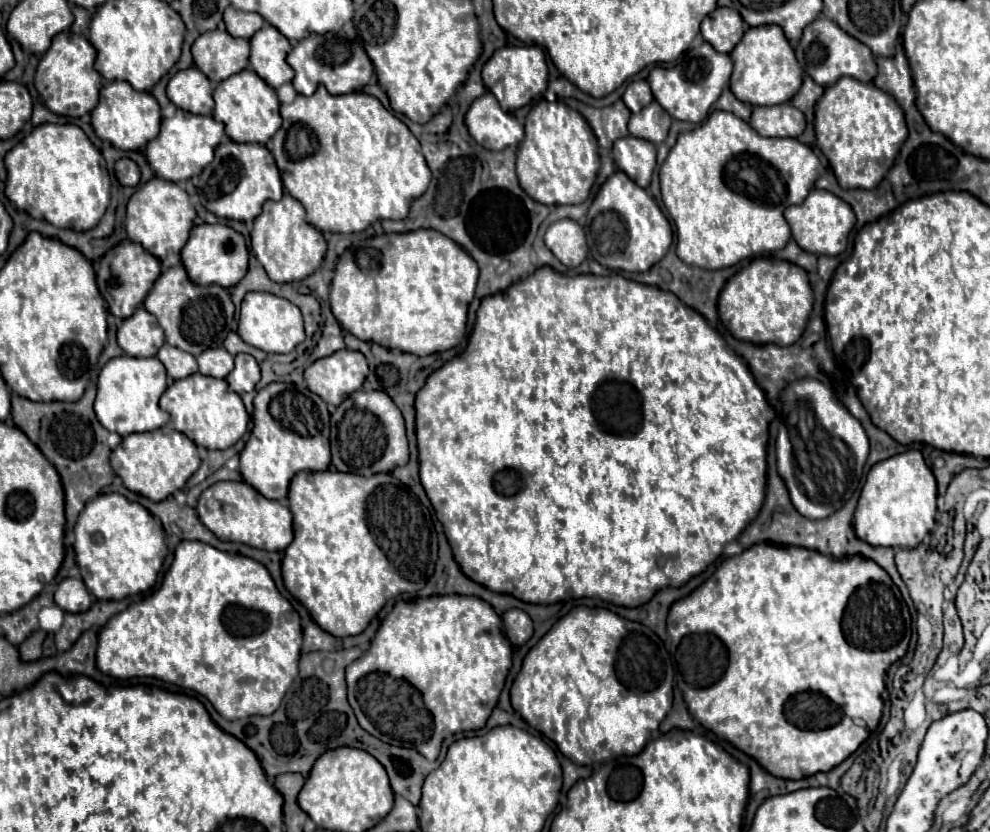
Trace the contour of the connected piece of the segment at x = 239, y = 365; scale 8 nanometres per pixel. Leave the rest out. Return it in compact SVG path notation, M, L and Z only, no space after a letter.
M239 353L235 357L235 369L227 375L225 379L231 387L231 391L243 395L247 391L253 391L255 385L259 383L259 365L255 361L255 357Z

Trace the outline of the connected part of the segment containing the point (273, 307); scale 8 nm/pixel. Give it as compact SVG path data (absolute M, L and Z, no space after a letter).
M251 291L245 295L241 303L237 333L245 343L265 353L291 353L299 343L305 341L301 311L283 297L277 297L271 293L259 293L259 291Z

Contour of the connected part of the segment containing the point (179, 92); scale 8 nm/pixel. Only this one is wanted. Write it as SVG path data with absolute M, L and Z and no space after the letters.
M197 67L177 71L167 85L167 97L171 99L171 103L195 115L213 113L211 95L213 95L213 85Z

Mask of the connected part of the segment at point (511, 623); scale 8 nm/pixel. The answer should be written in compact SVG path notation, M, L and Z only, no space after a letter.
M521 609L505 611L503 613L503 625L505 625L505 633L507 633L507 639L511 641L511 645L519 647L525 641L529 641L533 635L533 621Z

